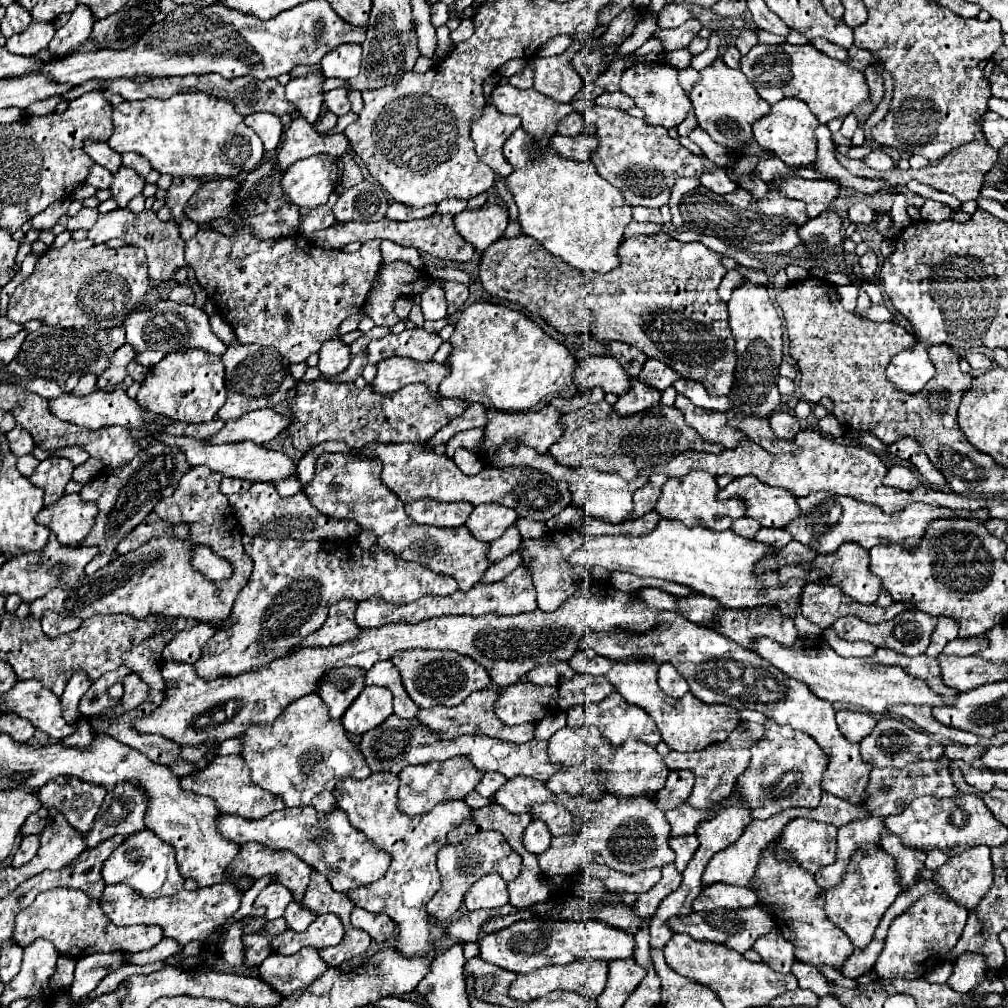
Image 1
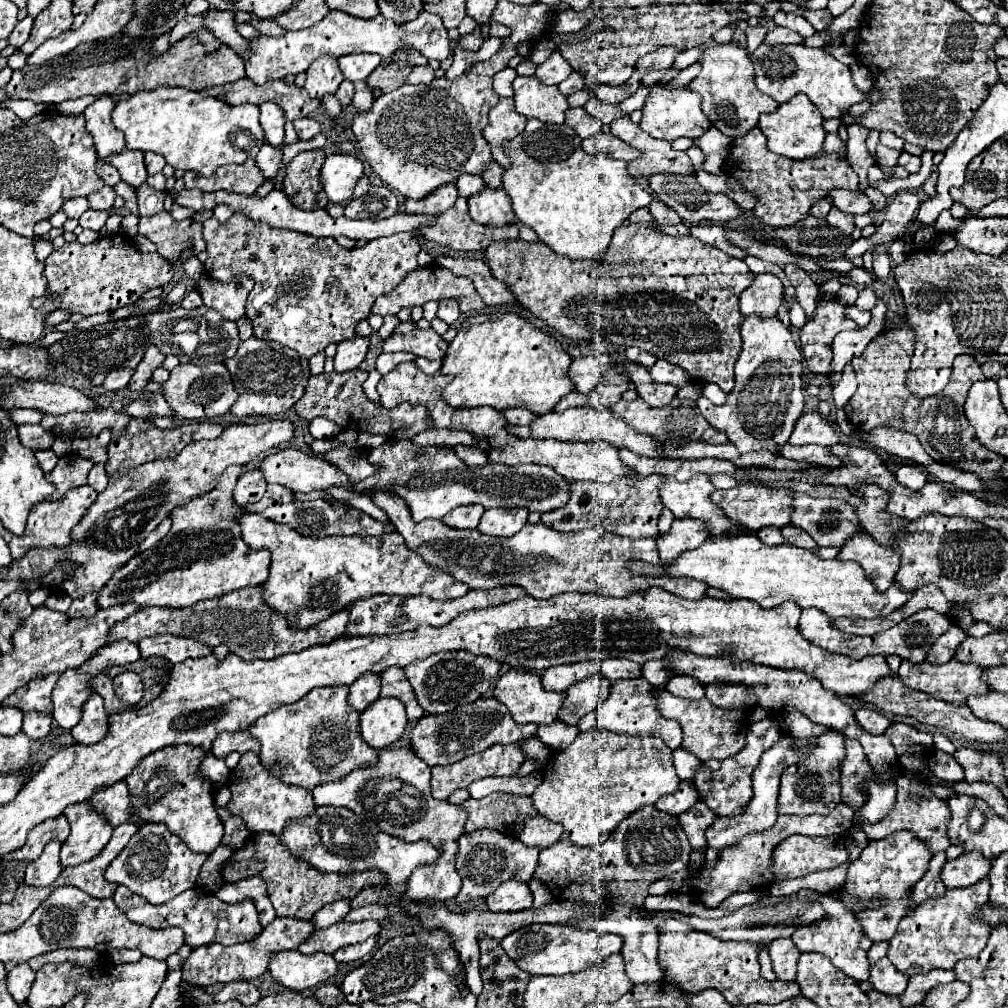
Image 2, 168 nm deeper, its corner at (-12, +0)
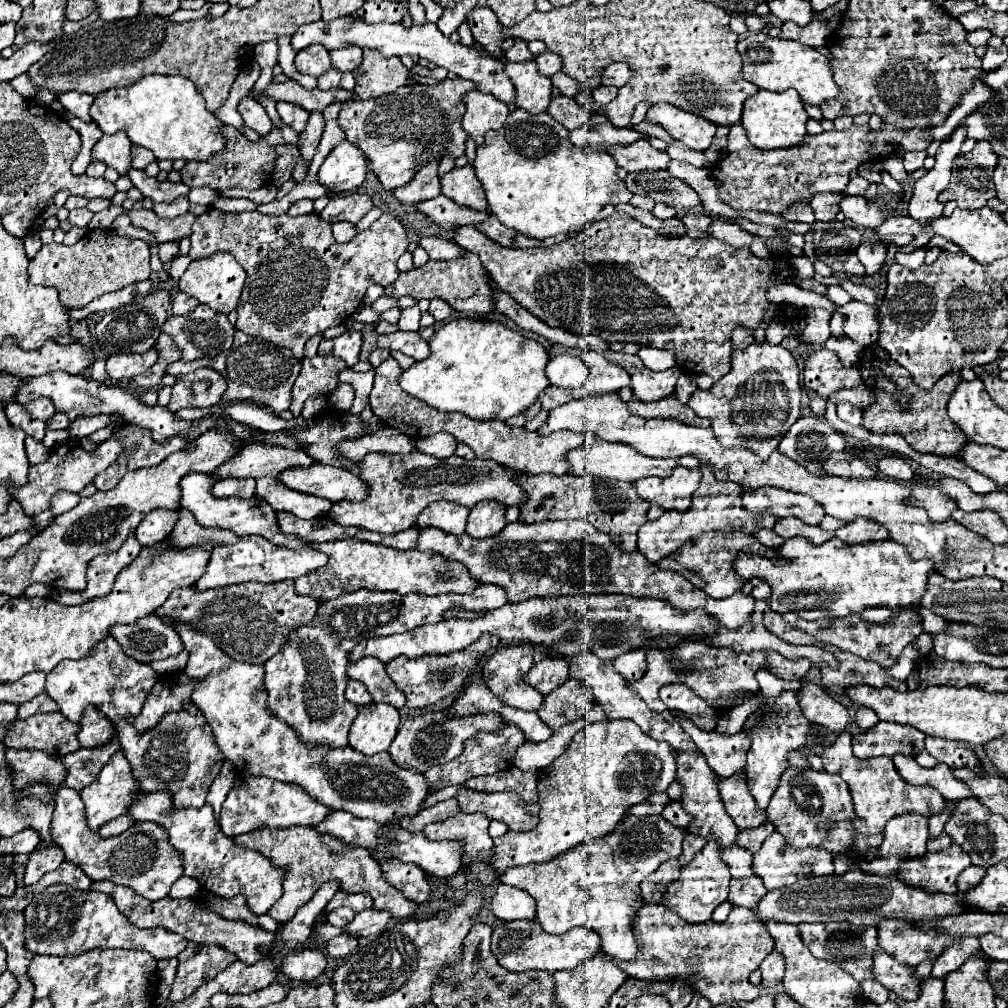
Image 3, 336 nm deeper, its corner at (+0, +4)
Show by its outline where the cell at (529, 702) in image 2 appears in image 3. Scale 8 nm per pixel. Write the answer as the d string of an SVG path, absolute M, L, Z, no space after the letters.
M515 644L515 646L503 646L503 648L497 648L485 662L483 666L483 680L487 684L487 688L491 692L495 692L497 696L501 696L501 700L509 706L515 706L515 708L523 708L523 710L539 710L539 706L543 704L543 696L527 686L523 682L523 676L529 672L529 668L533 666L533 648L531 644Z

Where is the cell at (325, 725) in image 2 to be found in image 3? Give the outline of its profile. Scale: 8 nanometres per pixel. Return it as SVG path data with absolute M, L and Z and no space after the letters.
M495 584L477 586L473 594L465 596L423 596L423 594L397 594L397 592L371 592L355 590L345 592L335 600L319 604L315 618L309 624L295 628L287 636L283 648L265 664L265 684L269 690L269 710L297 730L301 738L317 738L329 748L349 744L349 728L357 718L357 708L345 700L345 686L349 682L345 670L349 652L359 640L373 636L391 636L397 632L413 630L423 624L437 624L443 612L451 606L487 612L507 604L507 594Z

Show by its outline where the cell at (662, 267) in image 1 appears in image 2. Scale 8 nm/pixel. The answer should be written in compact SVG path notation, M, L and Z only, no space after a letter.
M629 222L617 228L603 260L569 260L551 252L543 242L525 240L503 240L485 250L485 256L493 276L509 288L517 302L563 336L571 340L601 336L619 346L637 346L681 366L697 384L715 382L723 392L731 392L735 380L733 368L741 352L739 326L743 322L737 296L755 278L743 260L693 236L675 238Z

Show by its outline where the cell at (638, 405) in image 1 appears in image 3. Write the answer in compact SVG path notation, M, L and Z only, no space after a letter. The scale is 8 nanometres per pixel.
M611 354L611 360L619 362L631 376L633 394L641 402L657 402L675 390L675 382L679 378L679 368L671 368L665 372L653 372L643 366L639 356L633 354Z

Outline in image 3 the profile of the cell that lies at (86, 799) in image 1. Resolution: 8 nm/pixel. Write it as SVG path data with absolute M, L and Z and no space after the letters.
M151 792L139 796L135 804L131 804L127 814L135 816L135 820L139 822L151 820L165 826L171 836L171 844L183 856L185 876L193 876L205 890L213 892L215 896L221 896L225 900L233 896L245 896L249 910L257 916L267 914L269 908L281 898L285 868L275 866L261 852L239 848L231 838L223 836L209 804L205 804L203 808L175 808L171 792Z

